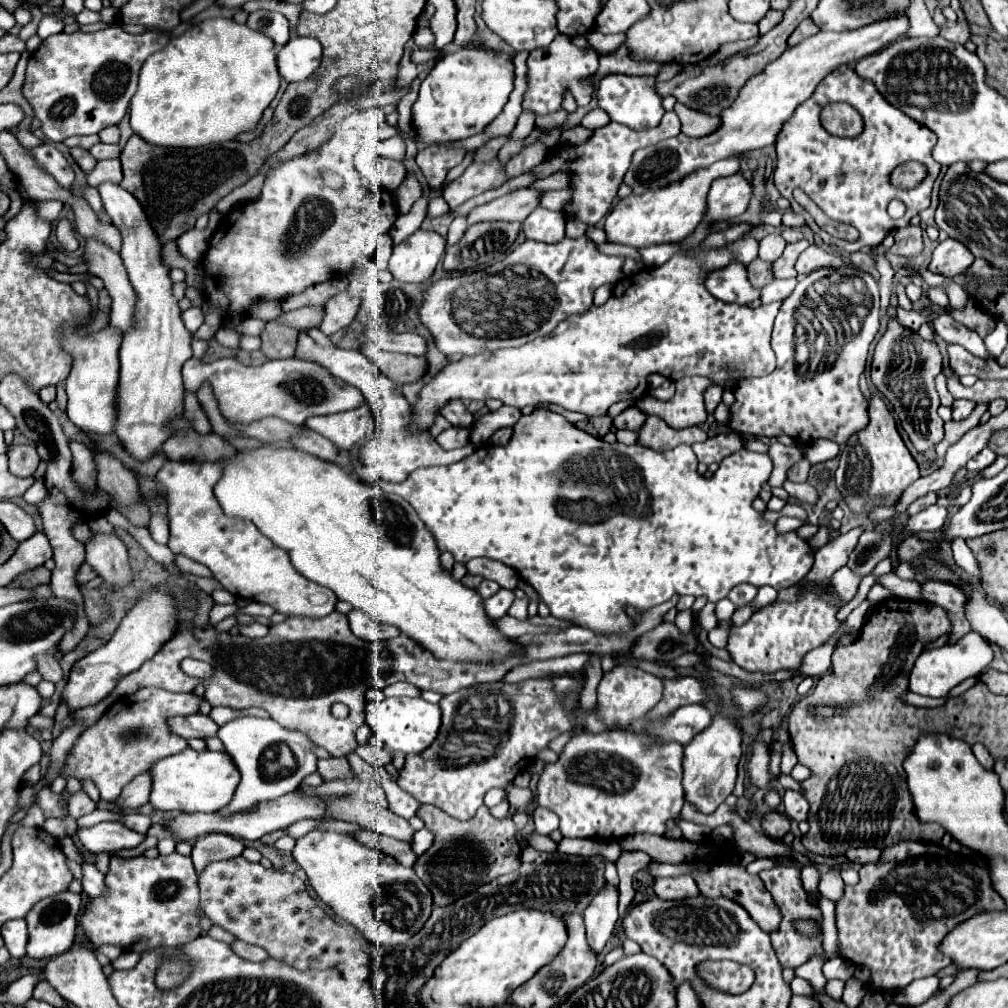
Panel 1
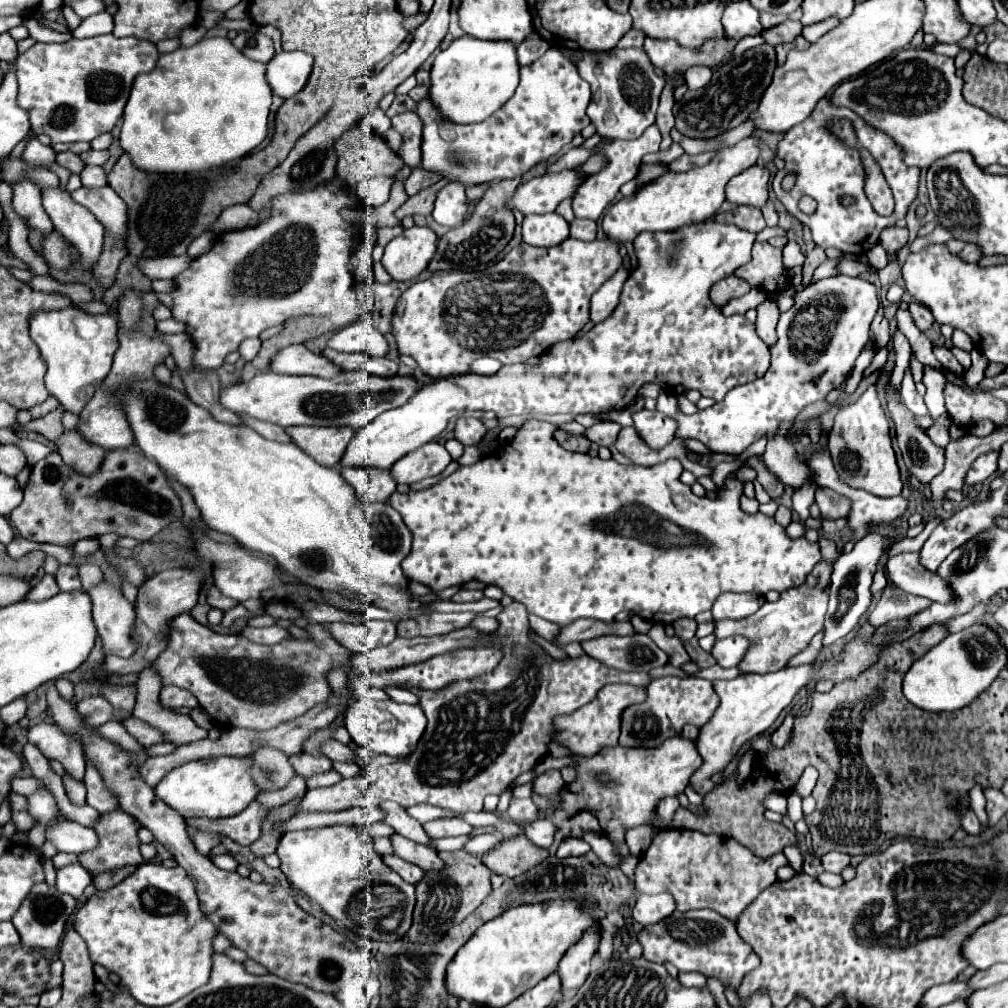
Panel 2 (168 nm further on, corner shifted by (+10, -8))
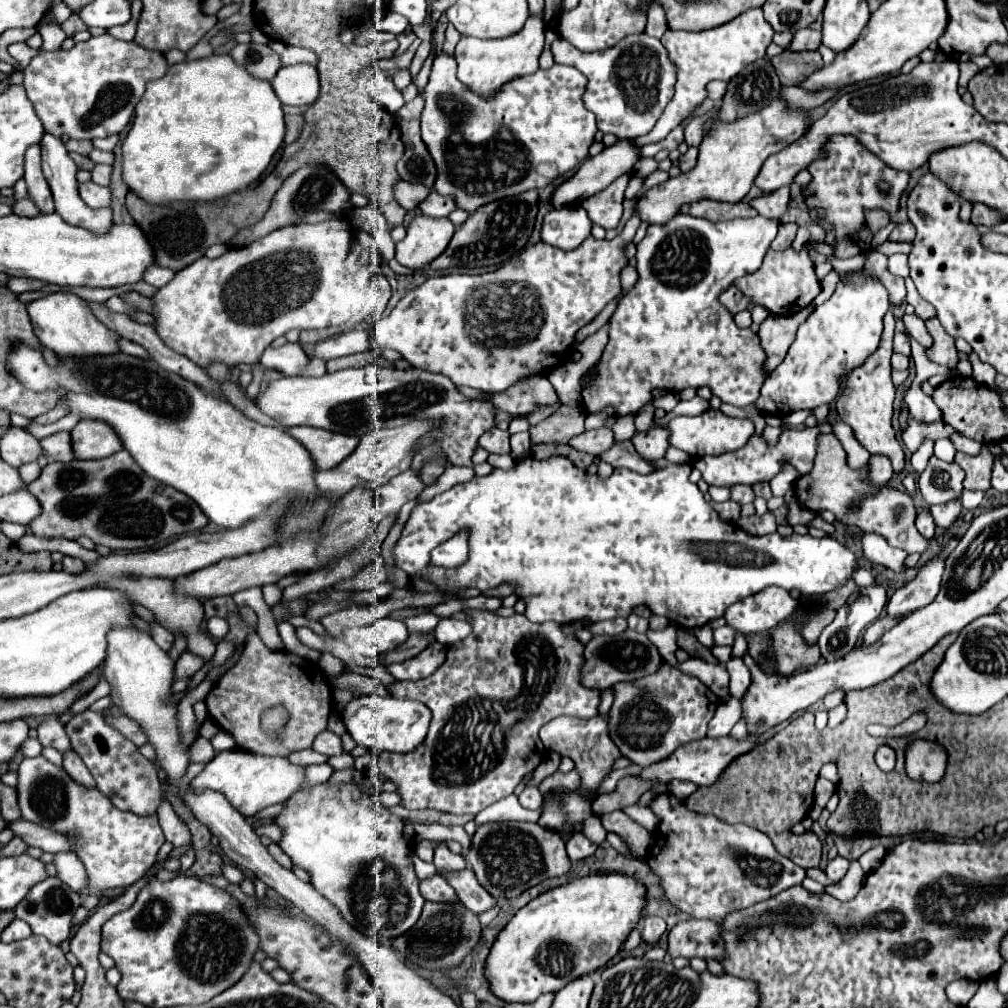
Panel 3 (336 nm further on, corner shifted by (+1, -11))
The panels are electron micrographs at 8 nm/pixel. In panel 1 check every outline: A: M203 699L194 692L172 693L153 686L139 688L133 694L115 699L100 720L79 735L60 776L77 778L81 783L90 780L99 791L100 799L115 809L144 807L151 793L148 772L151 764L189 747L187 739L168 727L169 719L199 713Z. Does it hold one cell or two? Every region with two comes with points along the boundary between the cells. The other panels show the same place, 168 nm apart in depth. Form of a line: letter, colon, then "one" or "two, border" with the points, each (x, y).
A: two, border (147, 771), (138, 773), (122, 789), (117, 798), (109, 804)

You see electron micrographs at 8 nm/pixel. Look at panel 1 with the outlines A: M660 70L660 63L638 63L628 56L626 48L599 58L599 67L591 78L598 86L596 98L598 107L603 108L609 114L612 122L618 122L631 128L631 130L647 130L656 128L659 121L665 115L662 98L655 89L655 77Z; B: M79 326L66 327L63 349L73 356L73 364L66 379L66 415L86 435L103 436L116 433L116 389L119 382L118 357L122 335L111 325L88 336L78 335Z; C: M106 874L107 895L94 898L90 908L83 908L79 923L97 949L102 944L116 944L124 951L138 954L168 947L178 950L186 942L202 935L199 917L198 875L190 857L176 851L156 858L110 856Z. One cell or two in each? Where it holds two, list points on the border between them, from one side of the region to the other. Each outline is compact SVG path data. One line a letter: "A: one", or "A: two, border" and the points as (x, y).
A: two, border (653, 76), (646, 74), (626, 75), (622, 73), (609, 73), (597, 84)
B: one
C: one

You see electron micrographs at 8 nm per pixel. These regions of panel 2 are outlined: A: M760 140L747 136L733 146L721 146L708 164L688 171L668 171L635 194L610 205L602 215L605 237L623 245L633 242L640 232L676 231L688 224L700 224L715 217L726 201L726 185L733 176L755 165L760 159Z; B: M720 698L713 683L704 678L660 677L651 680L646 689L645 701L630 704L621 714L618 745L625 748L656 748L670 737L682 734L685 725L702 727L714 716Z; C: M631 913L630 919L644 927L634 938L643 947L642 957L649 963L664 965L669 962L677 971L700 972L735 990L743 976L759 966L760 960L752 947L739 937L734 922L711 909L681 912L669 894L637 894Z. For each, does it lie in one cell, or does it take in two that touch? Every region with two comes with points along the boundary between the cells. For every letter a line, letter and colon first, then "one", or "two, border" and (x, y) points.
A: one
B: one
C: two, border (675, 908), (658, 922), (644, 927)

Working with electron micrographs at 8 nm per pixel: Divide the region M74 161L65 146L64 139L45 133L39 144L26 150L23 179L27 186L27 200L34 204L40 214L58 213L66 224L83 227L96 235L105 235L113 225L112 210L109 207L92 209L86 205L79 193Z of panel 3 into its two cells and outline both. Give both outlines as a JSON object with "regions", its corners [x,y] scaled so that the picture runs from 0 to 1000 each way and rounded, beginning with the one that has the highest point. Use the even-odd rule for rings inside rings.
{"regions":[[[[44,131],[39,144],[41,146],[41,166],[52,190],[55,210],[65,219],[65,222],[82,225],[95,233],[104,233],[112,223],[111,208],[108,205],[91,207],[81,198],[78,191],[78,182],[75,178],[75,172],[78,169],[65,148],[63,138]]],[[[39,143],[31,144],[26,149],[23,178],[27,185],[27,198],[38,206],[40,212],[54,211],[52,190],[41,166],[41,146]]]]}

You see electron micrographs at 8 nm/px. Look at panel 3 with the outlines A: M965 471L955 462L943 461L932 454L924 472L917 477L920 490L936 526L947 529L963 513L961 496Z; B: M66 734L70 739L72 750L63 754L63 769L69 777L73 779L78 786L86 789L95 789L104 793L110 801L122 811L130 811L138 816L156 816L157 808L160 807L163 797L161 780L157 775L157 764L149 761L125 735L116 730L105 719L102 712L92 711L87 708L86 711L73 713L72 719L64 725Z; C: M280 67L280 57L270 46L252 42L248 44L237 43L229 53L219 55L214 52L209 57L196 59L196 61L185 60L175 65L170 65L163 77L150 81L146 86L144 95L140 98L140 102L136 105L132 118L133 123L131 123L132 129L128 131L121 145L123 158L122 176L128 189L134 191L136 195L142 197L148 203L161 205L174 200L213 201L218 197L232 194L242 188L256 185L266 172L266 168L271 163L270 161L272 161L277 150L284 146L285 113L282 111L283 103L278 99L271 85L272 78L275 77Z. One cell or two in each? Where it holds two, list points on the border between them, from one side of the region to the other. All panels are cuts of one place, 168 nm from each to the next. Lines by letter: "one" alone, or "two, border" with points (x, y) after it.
A: two, border (960, 498), (953, 498), (929, 506)
B: two, border (72, 748), (85, 764), (95, 781), (96, 787)
C: two, border (229, 53), (251, 74), (271, 81)

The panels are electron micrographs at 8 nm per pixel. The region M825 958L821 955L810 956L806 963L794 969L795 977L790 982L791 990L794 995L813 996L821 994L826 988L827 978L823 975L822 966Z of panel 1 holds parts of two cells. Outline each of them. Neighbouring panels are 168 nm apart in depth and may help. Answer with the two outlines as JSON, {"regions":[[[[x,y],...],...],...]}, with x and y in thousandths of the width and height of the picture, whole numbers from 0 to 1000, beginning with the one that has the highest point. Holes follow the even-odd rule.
{"regions":[[[[807,947],[804,948],[804,951],[800,952],[800,955],[788,961],[789,968],[802,972],[809,986],[814,986],[819,980],[819,975],[821,973],[814,962],[817,953],[818,950],[814,949],[814,947]]],[[[793,968],[787,969],[787,973],[784,974],[784,977],[788,987],[804,989],[808,986],[805,976],[802,975],[802,972],[798,972],[798,970]]]]}

